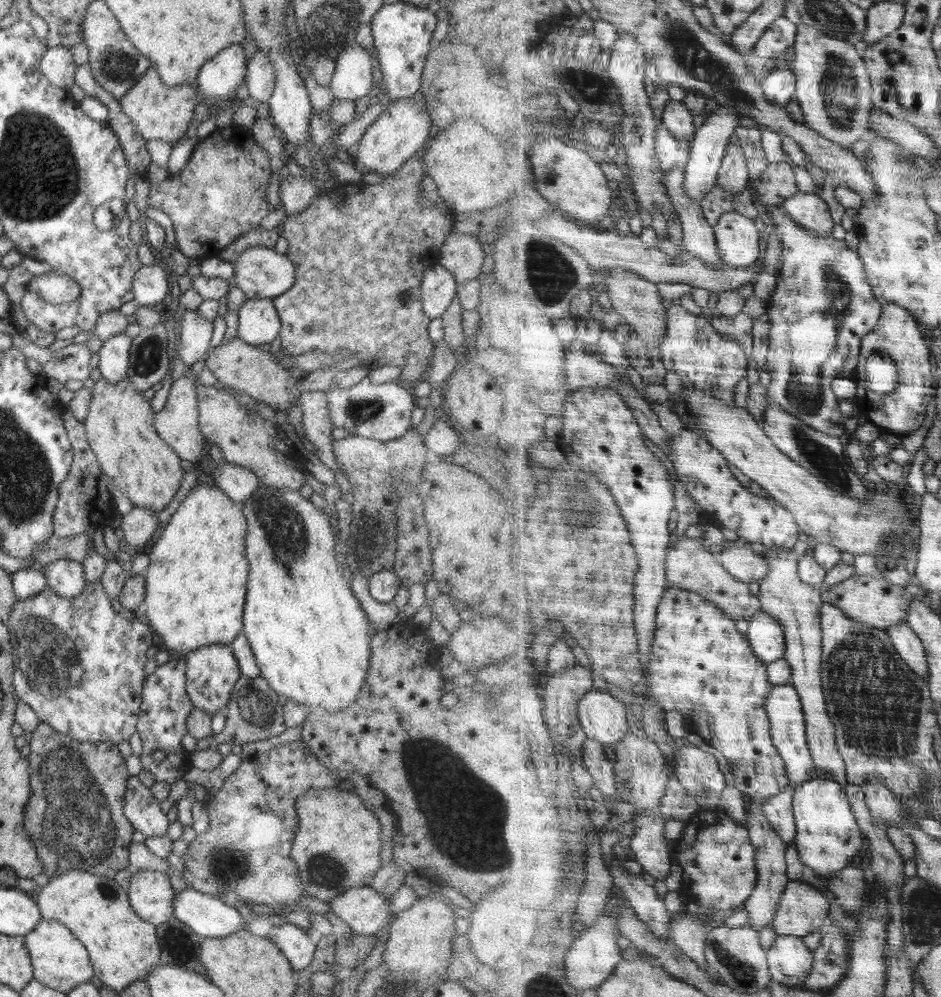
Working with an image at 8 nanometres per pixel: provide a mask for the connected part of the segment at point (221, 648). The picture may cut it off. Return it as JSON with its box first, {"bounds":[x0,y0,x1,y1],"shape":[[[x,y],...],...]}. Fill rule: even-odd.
{"bounds":[186,644,241,713],"shape":[[[210,644],[190,651],[186,657],[186,691],[194,707],[210,713],[225,712],[236,681],[241,677],[231,645]]]}

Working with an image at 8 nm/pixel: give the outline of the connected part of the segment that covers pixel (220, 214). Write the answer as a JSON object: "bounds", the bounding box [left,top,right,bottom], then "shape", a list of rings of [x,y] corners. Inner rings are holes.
{"bounds":[148,124,272,259],"shape":[[[231,124],[216,127],[204,140],[199,141],[186,164],[186,168],[172,178],[150,186],[148,208],[163,210],[172,220],[176,235],[176,246],[193,259],[218,256],[222,248],[232,244],[245,232],[258,227],[260,220],[272,210],[266,201],[266,188],[270,180],[271,166],[268,154],[256,144],[252,133]]]}

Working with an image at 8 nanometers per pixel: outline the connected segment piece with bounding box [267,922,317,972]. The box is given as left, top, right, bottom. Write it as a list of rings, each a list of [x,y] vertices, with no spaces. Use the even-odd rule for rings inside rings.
[[[283,922],[274,927],[267,938],[282,951],[295,972],[306,969],[312,963],[317,945],[307,931]]]

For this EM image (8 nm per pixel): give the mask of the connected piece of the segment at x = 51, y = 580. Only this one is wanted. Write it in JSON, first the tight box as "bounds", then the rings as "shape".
{"bounds":[42,559,86,598],"shape":[[[59,559],[44,564],[42,569],[46,575],[46,584],[60,596],[74,598],[86,588],[83,564],[72,560]]]}

